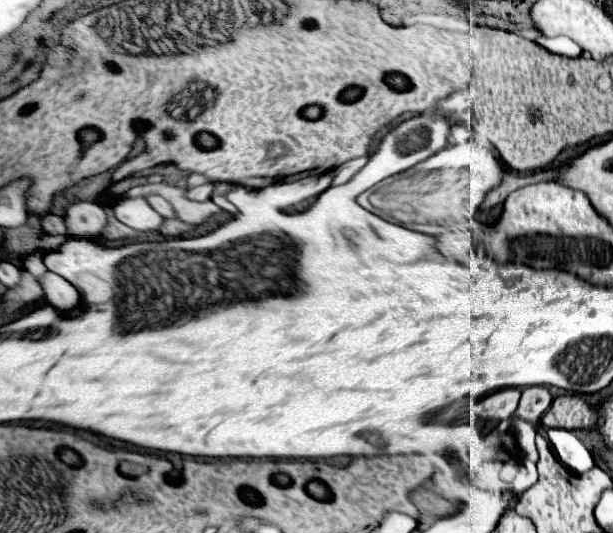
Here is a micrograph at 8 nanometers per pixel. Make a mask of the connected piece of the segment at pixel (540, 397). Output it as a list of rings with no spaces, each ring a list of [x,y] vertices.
[[[526,387],[522,389],[518,409],[514,415],[518,415],[520,419],[528,421],[534,429],[538,429],[540,417],[550,407],[550,403],[552,403],[552,397],[546,387]]]

